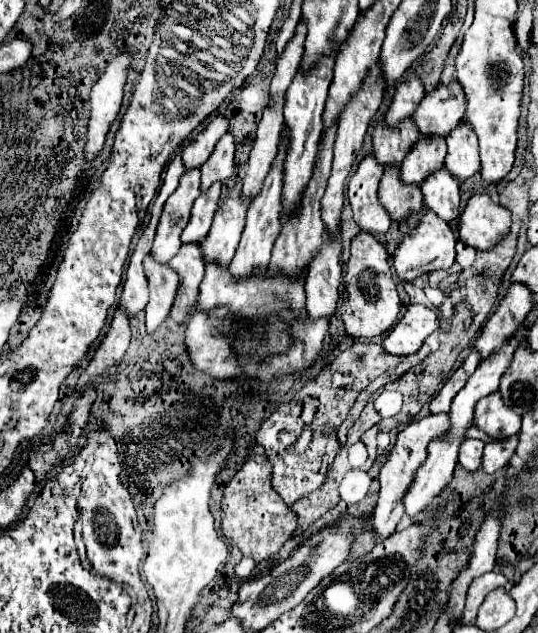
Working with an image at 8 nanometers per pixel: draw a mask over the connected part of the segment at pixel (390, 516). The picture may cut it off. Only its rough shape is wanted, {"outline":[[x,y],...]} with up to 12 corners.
{"outline":[[448,414],[406,426],[380,470],[372,514],[376,542],[404,516],[402,496]]}

